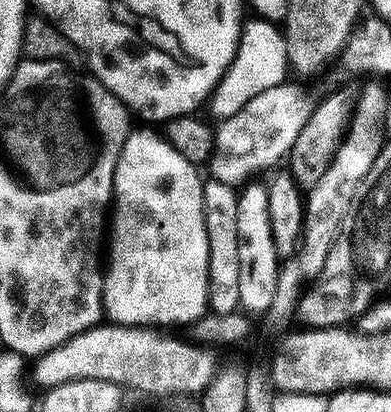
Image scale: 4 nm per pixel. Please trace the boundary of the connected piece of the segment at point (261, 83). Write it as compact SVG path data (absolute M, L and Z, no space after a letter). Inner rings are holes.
M269 19L254 20L258 21L247 20L243 24L242 34L238 36L236 55L211 94L208 105L209 108L212 107L215 118L231 117L240 111L244 103L260 95L261 91L283 84L287 78L285 75L288 74L289 61L285 32Z

